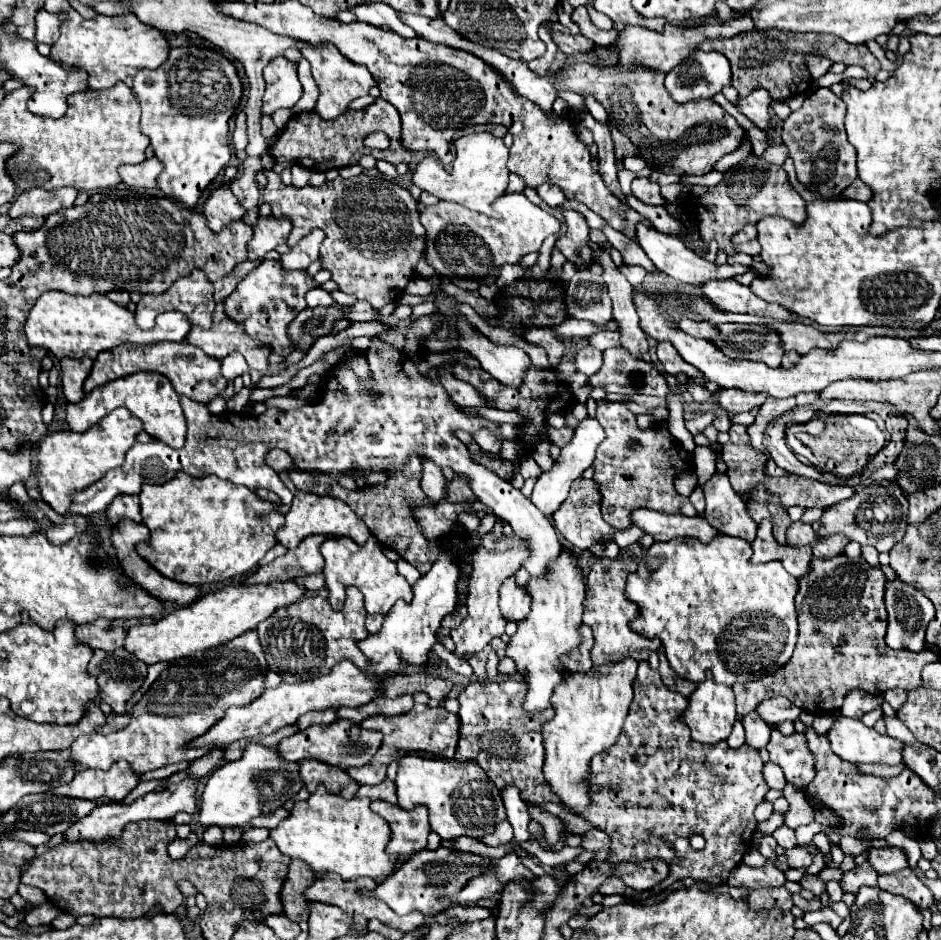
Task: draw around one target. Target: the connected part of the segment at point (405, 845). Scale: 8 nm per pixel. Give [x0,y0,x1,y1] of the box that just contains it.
[370,800,430,856]

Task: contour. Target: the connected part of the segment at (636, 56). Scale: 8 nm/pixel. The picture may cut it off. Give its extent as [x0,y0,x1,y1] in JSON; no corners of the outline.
[614,12,754,72]

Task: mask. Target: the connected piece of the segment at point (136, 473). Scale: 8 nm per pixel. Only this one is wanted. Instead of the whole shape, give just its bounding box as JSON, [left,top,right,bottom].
[68,316,560,576]

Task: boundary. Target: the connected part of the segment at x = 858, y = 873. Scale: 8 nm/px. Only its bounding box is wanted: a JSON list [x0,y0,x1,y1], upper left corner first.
[842,862,878,894]

